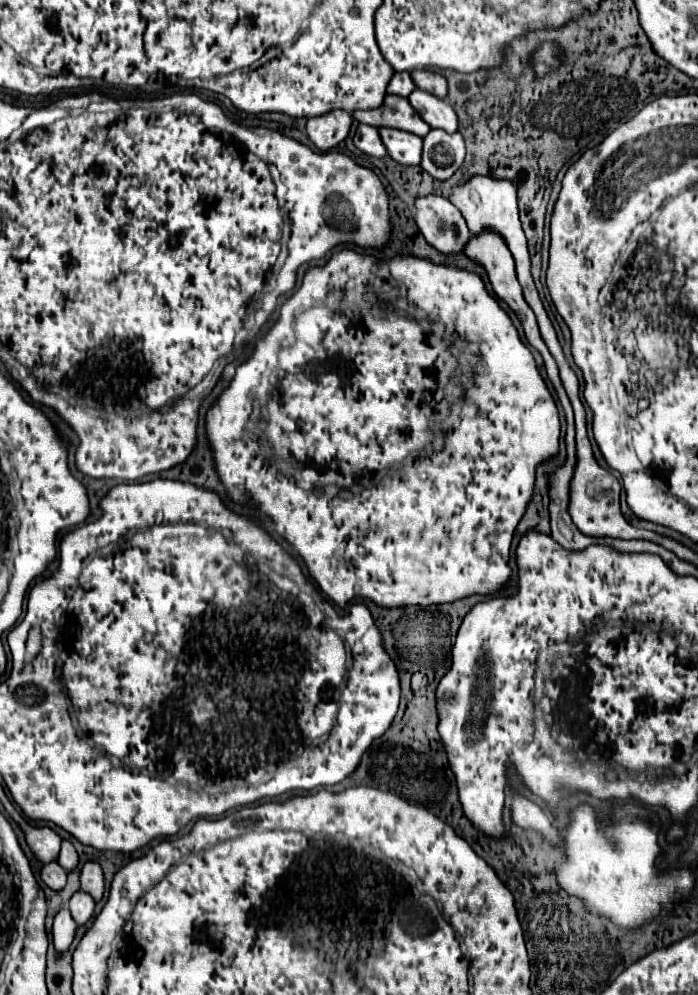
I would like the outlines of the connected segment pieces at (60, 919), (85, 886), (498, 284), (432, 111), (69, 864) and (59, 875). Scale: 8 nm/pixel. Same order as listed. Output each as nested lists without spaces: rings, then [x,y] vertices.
[[[61,908],[53,920],[53,944],[57,952],[65,952],[69,948],[75,936],[75,928],[77,926],[75,926],[75,920],[71,918],[71,912],[67,908]]]
[[[91,860],[85,862],[85,866],[81,870],[81,890],[91,894],[95,898],[95,902],[97,902],[103,896],[103,888],[105,888],[103,870],[101,870],[99,862],[91,862]]]
[[[483,230],[483,234],[473,234],[473,236],[469,238],[469,242],[467,242],[467,246],[465,246],[465,254],[467,254],[469,258],[473,258],[475,262],[479,262],[479,264],[485,266],[487,276],[489,276],[489,282],[491,282],[495,294],[497,294],[503,302],[507,302],[509,308],[517,314],[517,318],[521,320],[521,326],[523,326],[523,330],[525,330],[525,336],[527,336],[529,344],[531,344],[535,350],[541,352],[541,356],[543,356],[543,360],[545,360],[547,376],[549,376],[549,380],[553,382],[555,392],[557,392],[557,398],[559,398],[559,402],[561,402],[561,406],[563,406],[563,412],[565,412],[565,416],[567,416],[567,438],[575,438],[575,424],[573,424],[573,408],[571,408],[571,402],[569,402],[569,398],[567,398],[567,394],[565,394],[565,388],[563,388],[563,384],[561,384],[557,364],[555,364],[553,356],[549,354],[549,350],[547,350],[547,346],[545,346],[545,342],[543,342],[543,338],[541,338],[541,334],[539,334],[535,314],[533,314],[533,310],[527,306],[525,298],[523,298],[521,286],[519,286],[519,282],[517,282],[517,278],[515,278],[515,260],[511,258],[511,252],[507,250],[507,242],[503,242],[503,238],[499,238],[499,234],[495,234],[493,230]]]
[[[419,88],[409,94],[409,102],[431,128],[443,128],[445,132],[457,130],[457,114],[453,112],[449,102]]]
[[[67,840],[61,842],[61,852],[59,852],[57,862],[59,862],[65,870],[73,870],[73,868],[77,866],[77,852],[75,852],[75,848],[73,848],[71,842],[67,842]]]
[[[49,862],[41,870],[41,880],[53,890],[61,890],[67,882],[67,872],[57,862]]]

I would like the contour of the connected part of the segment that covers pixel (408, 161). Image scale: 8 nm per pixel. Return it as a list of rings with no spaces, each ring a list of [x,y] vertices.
[[[379,128],[381,140],[389,152],[389,156],[405,166],[415,166],[421,162],[421,138],[411,134],[411,132],[403,132],[403,130],[395,130],[395,128]]]

